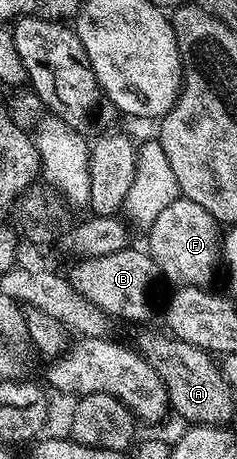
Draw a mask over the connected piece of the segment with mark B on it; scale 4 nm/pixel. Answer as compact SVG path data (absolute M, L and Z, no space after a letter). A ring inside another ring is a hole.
M129 246L114 254L80 258L75 263L76 265L70 270L67 269L66 272L69 282L74 286L74 290L78 290L78 294L82 294L90 302L97 304L109 318L116 319L116 316L120 320L148 320L151 318L152 287L155 286L156 280L158 281L158 273L156 264L147 251L139 252L135 246Z

